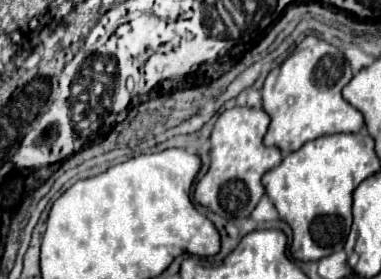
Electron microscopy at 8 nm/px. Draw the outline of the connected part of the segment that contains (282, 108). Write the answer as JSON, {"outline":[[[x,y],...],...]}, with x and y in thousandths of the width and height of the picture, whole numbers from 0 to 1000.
{"outline":[[[801,129],[769,179],[769,194],[727,244],[711,251],[685,315],[690,394],[711,416],[706,466],[690,495],[696,523],[722,523],[743,552],[785,538],[801,509],[853,480],[942,473],[953,452],[953,409],[911,373],[895,344],[900,308],[927,280],[927,258],[906,201],[869,158],[832,129]]]}

